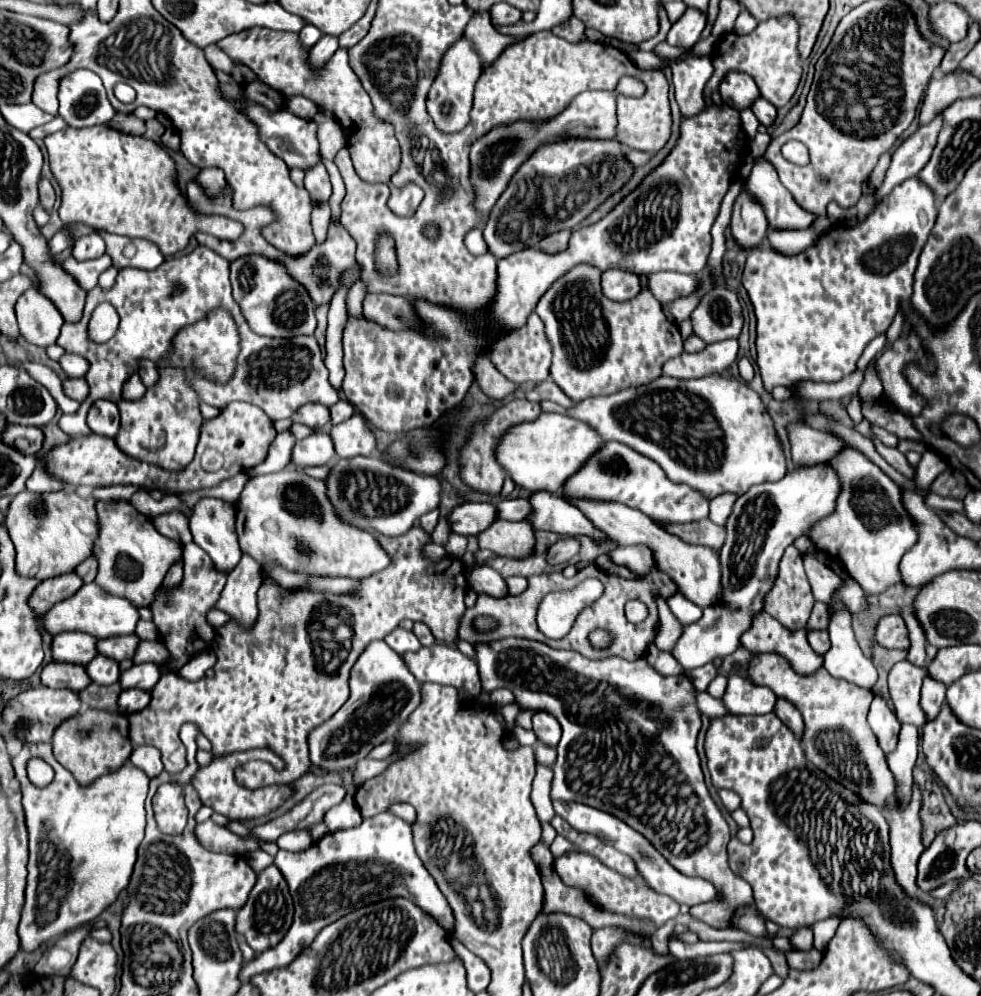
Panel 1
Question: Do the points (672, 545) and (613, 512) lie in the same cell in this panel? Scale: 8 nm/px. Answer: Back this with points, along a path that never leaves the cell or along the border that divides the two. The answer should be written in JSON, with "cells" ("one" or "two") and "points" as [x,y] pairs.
{"cells":"one","points":[[644,528]]}

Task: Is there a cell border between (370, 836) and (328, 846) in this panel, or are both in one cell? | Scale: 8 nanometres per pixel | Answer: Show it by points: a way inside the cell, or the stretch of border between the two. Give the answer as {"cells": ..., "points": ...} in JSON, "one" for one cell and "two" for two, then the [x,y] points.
{"cells":"one","points":[[333,856]]}

